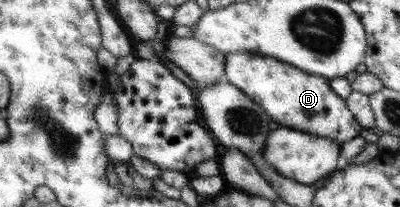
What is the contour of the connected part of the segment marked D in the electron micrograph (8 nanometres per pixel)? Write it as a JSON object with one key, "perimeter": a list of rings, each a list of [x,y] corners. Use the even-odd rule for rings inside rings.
{"perimeter":[[[242,51],[225,55],[224,77],[235,84],[242,93],[246,93],[260,108],[271,117],[273,125],[299,129],[314,136],[336,140],[340,144],[362,135],[367,143],[379,143],[379,136],[369,128],[360,132],[360,124],[348,109],[346,101],[331,88],[329,78],[318,76],[295,65],[276,60],[275,57]]]}

